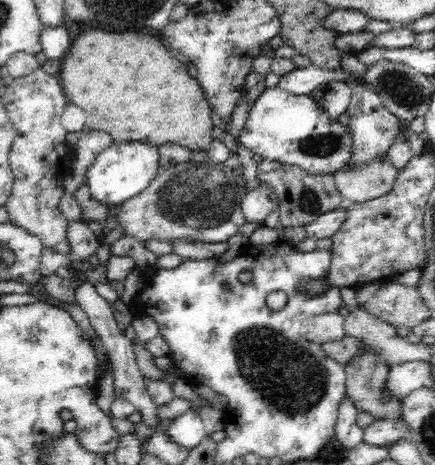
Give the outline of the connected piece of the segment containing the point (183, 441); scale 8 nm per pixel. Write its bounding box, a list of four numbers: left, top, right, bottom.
[167,409,207,449]

